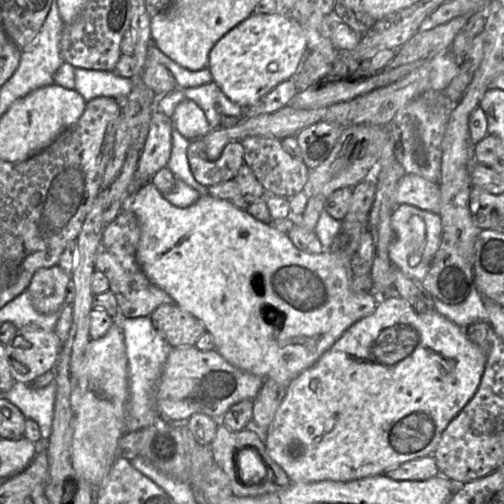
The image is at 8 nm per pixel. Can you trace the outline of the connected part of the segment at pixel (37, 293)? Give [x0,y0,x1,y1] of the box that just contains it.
[27,264,71,314]

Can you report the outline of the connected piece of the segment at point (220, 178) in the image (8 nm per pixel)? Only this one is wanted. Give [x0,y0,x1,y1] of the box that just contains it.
[187,138,244,187]

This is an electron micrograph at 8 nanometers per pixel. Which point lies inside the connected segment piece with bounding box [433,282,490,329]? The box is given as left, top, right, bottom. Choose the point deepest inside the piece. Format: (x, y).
(472, 309)

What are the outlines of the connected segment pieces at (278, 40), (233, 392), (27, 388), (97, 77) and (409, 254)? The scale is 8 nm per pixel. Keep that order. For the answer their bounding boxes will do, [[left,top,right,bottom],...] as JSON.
[[207,13,306,109],[156,346,263,423],[2,374,57,441],[75,67,132,102],[388,204,442,281]]

